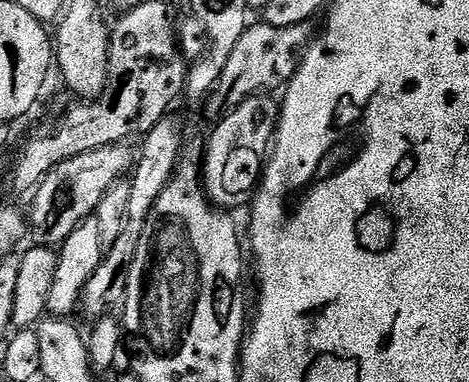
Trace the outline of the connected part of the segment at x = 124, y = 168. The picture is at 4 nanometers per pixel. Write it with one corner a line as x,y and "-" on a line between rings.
129,144
105,145
84,155
76,155
61,161
33,190
34,202
28,209
28,233
34,236
34,245
58,247
82,221
93,218
98,211
100,199
112,187
112,183
123,180
131,172
136,157
130,154

